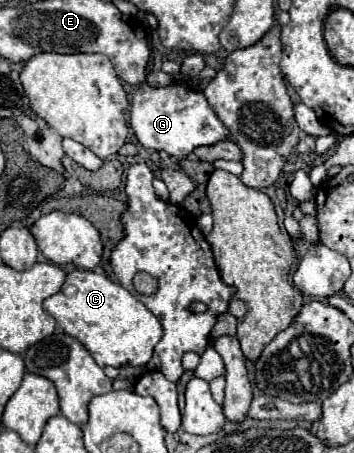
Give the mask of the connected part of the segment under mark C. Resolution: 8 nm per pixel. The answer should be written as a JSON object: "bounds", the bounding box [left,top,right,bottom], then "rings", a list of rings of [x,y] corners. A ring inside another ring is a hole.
{"bounds":[44,271,162,367],"rings":[[[70,271],[62,289],[44,301],[44,309],[76,341],[80,341],[100,367],[146,365],[162,337],[162,325],[130,291],[106,275],[92,271]]]}

